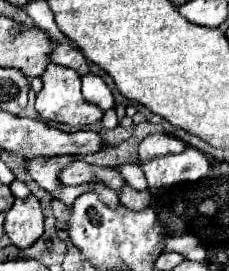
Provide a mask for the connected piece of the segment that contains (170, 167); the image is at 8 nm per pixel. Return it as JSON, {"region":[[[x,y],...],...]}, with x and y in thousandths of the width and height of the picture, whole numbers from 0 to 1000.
{"region":[[[812,542],[795,572],[734,572],[620,616],[655,705],[751,690],[769,675],[847,675],[908,638],[908,587],[882,557]]]}

